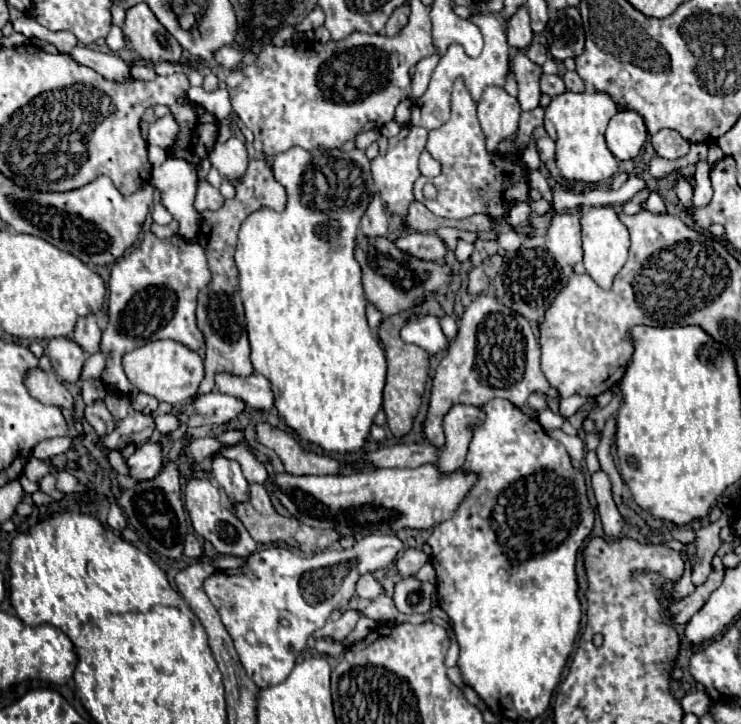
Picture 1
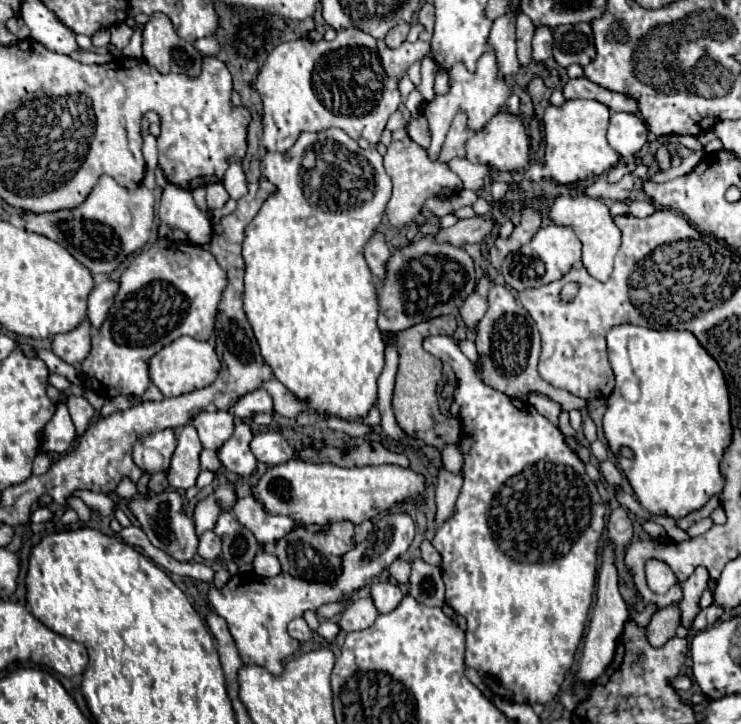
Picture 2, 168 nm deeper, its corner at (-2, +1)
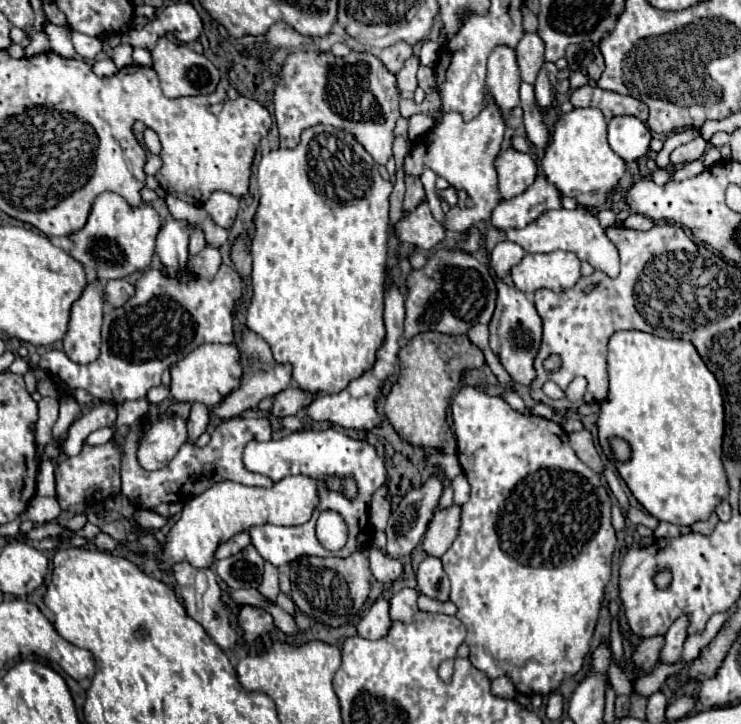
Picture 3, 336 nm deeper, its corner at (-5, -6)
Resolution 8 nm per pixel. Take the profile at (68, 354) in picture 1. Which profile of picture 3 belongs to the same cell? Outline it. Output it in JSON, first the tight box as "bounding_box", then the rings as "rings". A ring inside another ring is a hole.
{"bounding_box":[63,279,105,363],"rings":[[[99,279],[89,281],[71,307],[69,327],[63,337],[63,351],[75,363],[91,363],[99,355],[105,291]]]}

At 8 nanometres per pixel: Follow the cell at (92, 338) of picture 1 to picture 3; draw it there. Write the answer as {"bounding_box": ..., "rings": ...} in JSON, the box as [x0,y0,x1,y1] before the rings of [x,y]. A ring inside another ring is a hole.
{"bounding_box":[105,279,135,307],"rings":[[[113,279],[113,281],[107,281],[105,295],[113,307],[121,307],[135,295],[135,287],[125,279]]]}

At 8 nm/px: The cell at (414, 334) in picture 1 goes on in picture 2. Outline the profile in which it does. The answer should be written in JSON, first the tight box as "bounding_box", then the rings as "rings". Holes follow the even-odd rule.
{"bounding_box":[424,334,606,706],"rings":[[[438,334],[438,336],[424,338],[424,350],[430,352],[432,356],[440,358],[442,362],[450,362],[450,366],[458,378],[458,392],[454,394],[454,400],[462,406],[462,414],[460,414],[462,438],[460,438],[458,446],[464,454],[464,466],[462,466],[464,486],[460,490],[460,496],[456,500],[452,516],[436,530],[432,544],[442,556],[440,568],[442,568],[442,578],[446,584],[446,604],[456,614],[466,618],[464,662],[466,662],[466,666],[474,668],[484,678],[484,684],[496,696],[500,696],[508,702],[520,702],[520,704],[530,704],[530,706],[546,704],[550,700],[554,700],[554,696],[558,694],[558,690],[564,682],[566,672],[572,668],[574,654],[576,654],[576,648],[580,644],[580,638],[582,638],[582,632],[584,632],[584,626],[588,620],[588,610],[590,610],[592,594],[594,594],[594,578],[596,578],[596,548],[598,548],[598,540],[600,540],[602,530],[604,530],[604,514],[606,514],[604,502],[598,494],[596,484],[586,474],[582,460],[566,446],[562,432],[556,426],[552,426],[542,414],[538,414],[534,406],[484,386],[482,380],[478,380],[474,364],[460,352],[458,344],[450,336]]]}

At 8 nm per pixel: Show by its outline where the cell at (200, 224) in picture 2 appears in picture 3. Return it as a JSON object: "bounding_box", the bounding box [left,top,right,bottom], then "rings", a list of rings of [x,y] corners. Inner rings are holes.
{"bounding_box":[157,221,189,277],"rings":[[[167,221],[157,235],[157,255],[169,277],[177,277],[187,269],[189,227],[185,221]]]}

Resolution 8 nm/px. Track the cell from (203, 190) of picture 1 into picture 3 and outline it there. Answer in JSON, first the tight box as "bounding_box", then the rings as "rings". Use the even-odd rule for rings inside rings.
{"bounding_box":[205,191,239,229],"rings":[[[215,191],[207,201],[205,201],[205,211],[211,215],[211,219],[225,229],[231,229],[239,211],[239,199],[223,193],[223,191]]]}

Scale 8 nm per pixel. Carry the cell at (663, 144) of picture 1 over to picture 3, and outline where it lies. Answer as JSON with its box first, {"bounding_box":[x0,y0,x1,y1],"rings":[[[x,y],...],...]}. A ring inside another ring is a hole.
{"bounding_box":[673,161,705,181],"rings":[[[691,161],[691,163],[685,163],[685,165],[679,165],[675,167],[675,173],[673,173],[673,179],[681,181],[681,179],[687,179],[687,177],[693,177],[693,175],[699,175],[701,171],[705,169],[703,161]]]}

